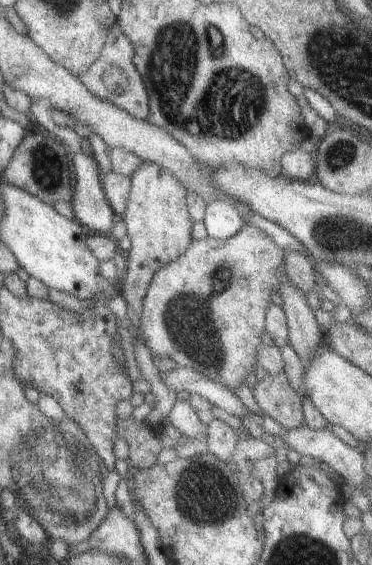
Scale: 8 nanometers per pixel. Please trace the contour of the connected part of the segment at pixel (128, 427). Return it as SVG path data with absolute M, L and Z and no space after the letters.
M132 417L116 421L116 437L128 441L128 461L136 471L144 471L154 467L154 461L162 447L154 439L152 433L144 427L144 423L136 423Z

